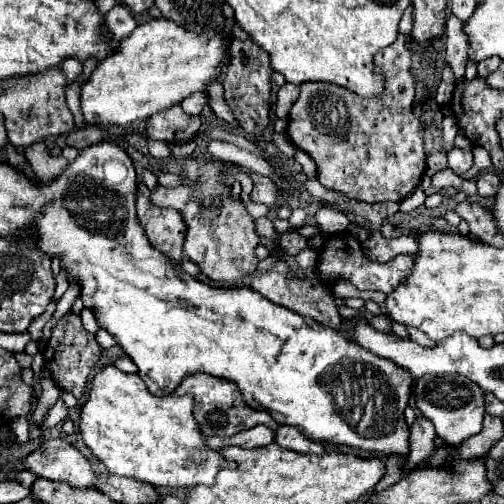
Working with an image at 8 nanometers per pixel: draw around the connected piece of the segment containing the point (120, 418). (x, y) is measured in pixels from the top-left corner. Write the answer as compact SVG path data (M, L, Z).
M106 364L94 376L88 398L80 408L78 430L82 434L84 444L92 450L92 454L100 462L106 464L110 474L130 476L152 486L184 486L184 488L192 488L196 484L212 486L216 472L224 466L232 468L234 464L224 460L218 452L214 452L204 444L204 436L202 432L198 432L198 424L192 416L192 406L194 406L194 400L188 394L186 396L174 396L174 394L152 396L146 390L146 384L142 384L138 374L126 374L112 364Z

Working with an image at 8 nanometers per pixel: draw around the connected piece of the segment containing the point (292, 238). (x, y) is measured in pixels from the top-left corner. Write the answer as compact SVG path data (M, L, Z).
M290 230L290 232L284 232L284 234L276 240L276 244L278 244L282 250L286 250L288 254L296 256L300 250L308 248L308 238L300 236L296 230Z

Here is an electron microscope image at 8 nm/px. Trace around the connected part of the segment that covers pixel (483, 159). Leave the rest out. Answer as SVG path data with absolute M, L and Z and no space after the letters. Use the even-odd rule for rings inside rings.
M476 146L472 152L474 155L472 168L468 172L460 175L461 178L466 180L475 179L481 172L492 167L491 157L488 151L484 150L482 147Z

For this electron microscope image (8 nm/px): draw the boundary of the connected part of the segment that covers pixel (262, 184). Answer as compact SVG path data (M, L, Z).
M250 176L254 182L254 190L250 194L250 202L258 202L258 204L266 204L266 206L274 206L274 198L276 198L276 184L266 178L266 176Z

